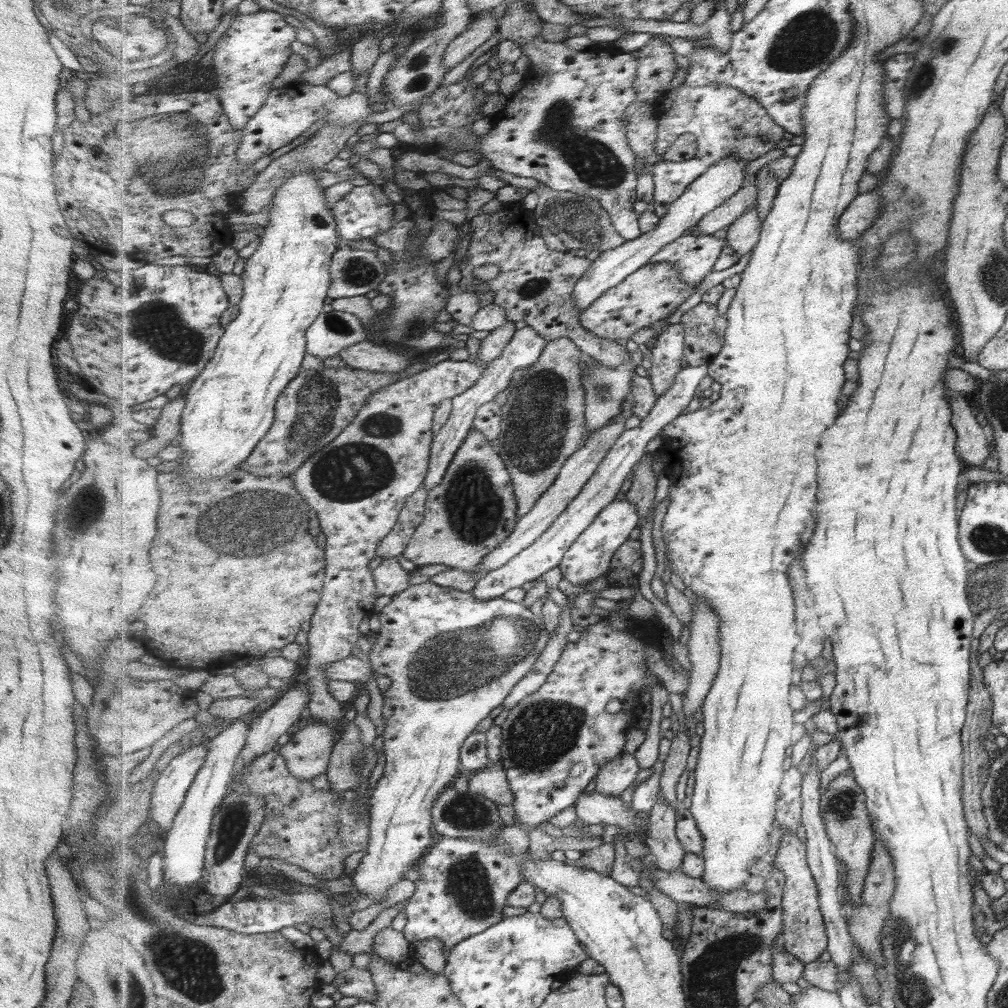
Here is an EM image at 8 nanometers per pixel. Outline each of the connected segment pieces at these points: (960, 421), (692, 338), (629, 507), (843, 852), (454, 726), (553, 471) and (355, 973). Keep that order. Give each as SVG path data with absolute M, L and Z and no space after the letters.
M962 395L959 399L950 400L952 411L952 423L954 424L955 430L958 432L958 442L956 448L958 449L958 455L967 464L967 466L986 467L989 456L993 456L991 451L991 445L989 445L989 439L987 437L987 427L981 426L978 415L975 416L973 408L971 408L971 401Z
M700 302L693 308L681 314L678 323L685 327L685 361L690 366L704 366L711 363L721 353L725 346L725 333L728 329L728 318L722 315L716 304Z
M619 496L611 504L608 504L596 516L596 519L587 530L571 545L562 564L558 567L565 580L571 585L583 587L587 581L592 581L600 576L607 576L611 569L611 562L619 548L625 544L640 526L640 514L637 504L626 496Z
M852 770L842 772L828 783L828 786L828 789L822 794L822 808L824 812L822 816L826 822L827 834L829 840L836 846L836 855L841 860L841 863L849 867L848 880L843 880L843 888L848 890L848 897L854 902L854 905L862 905L860 900L862 899L863 887L865 887L867 873L870 871L872 852L877 844L873 825L874 820L868 811L867 795L858 783Z
M427 581L424 584L417 584L407 588L405 592L397 594L392 601L387 604L380 612L381 628L375 644L371 646L368 658L372 667L378 675L388 676L391 680L391 686L384 692L384 705L382 707L382 716L386 724L383 736L383 750L385 751L385 769L383 775L377 781L377 785L370 796L370 813L372 821L370 822L370 844L367 854L361 858L360 863L352 875L356 884L356 890L359 895L366 894L374 902L379 903L385 900L387 892L391 886L397 882L405 880L405 874L409 870L417 869L422 858L428 853L428 850L434 846L438 838L435 836L433 807L441 793L453 783L461 772L466 768L462 763L462 746L466 740L478 730L479 723L482 723L493 710L502 707L506 703L507 697L514 691L515 686L529 674L529 671L535 666L537 659L542 655L544 648L550 640L550 634L546 629L544 619L541 614L533 614L529 608L525 608L520 602L509 602L505 598L495 598L495 600L479 600L471 592L462 592L455 588L439 586L433 582Z
M570 338L548 341L541 359L527 368L529 378L519 379L519 394L511 390L509 402L503 406L502 431L495 445L514 479L519 519L538 503L567 459L586 443L586 390L579 365L583 356Z
M349 967L338 973L332 984L343 996L356 996L368 1003L374 1003L376 996L376 984L369 969Z

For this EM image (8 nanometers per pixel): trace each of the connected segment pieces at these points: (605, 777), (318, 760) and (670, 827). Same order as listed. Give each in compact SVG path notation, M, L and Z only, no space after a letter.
M623 753L600 767L594 778L595 790L607 796L621 796L641 776L641 770L634 754Z
M316 721L291 734L291 739L280 748L288 768L299 780L313 780L325 775L340 730L333 725Z
M660 794L658 803L649 813L649 832L644 844L656 858L661 870L673 872L682 867L686 858L686 848L678 840L678 813Z

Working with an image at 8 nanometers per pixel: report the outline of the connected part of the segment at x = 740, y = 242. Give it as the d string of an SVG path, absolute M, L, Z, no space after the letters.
M751 206L739 221L729 227L725 236L729 239L729 245L734 248L734 251L739 256L743 256L757 246L763 226L764 224L759 220L757 206Z

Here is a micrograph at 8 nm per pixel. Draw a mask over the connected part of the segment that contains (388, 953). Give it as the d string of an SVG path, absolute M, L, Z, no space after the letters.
M391 926L377 933L374 940L374 952L382 956L387 962L398 965L410 958L411 941L404 931L395 931Z

